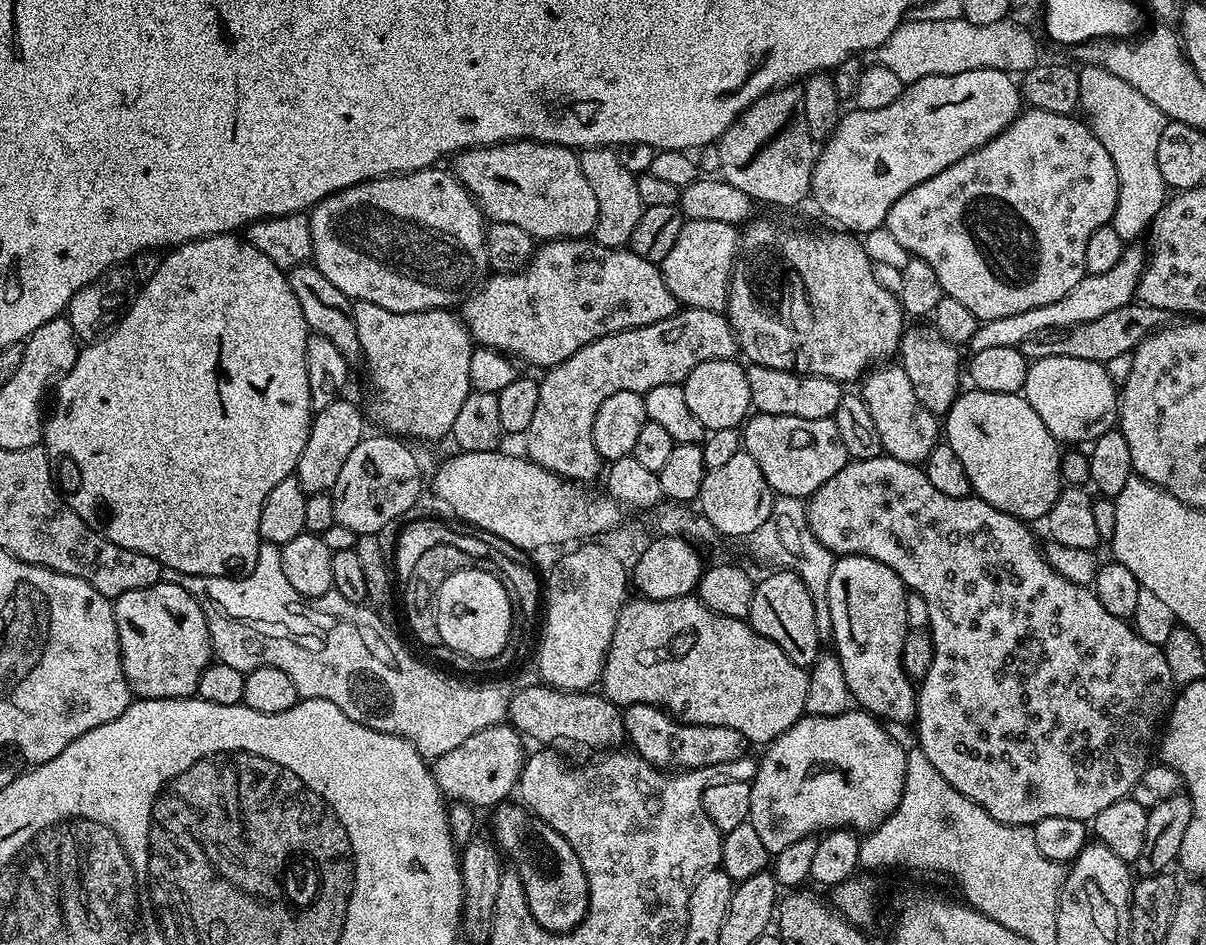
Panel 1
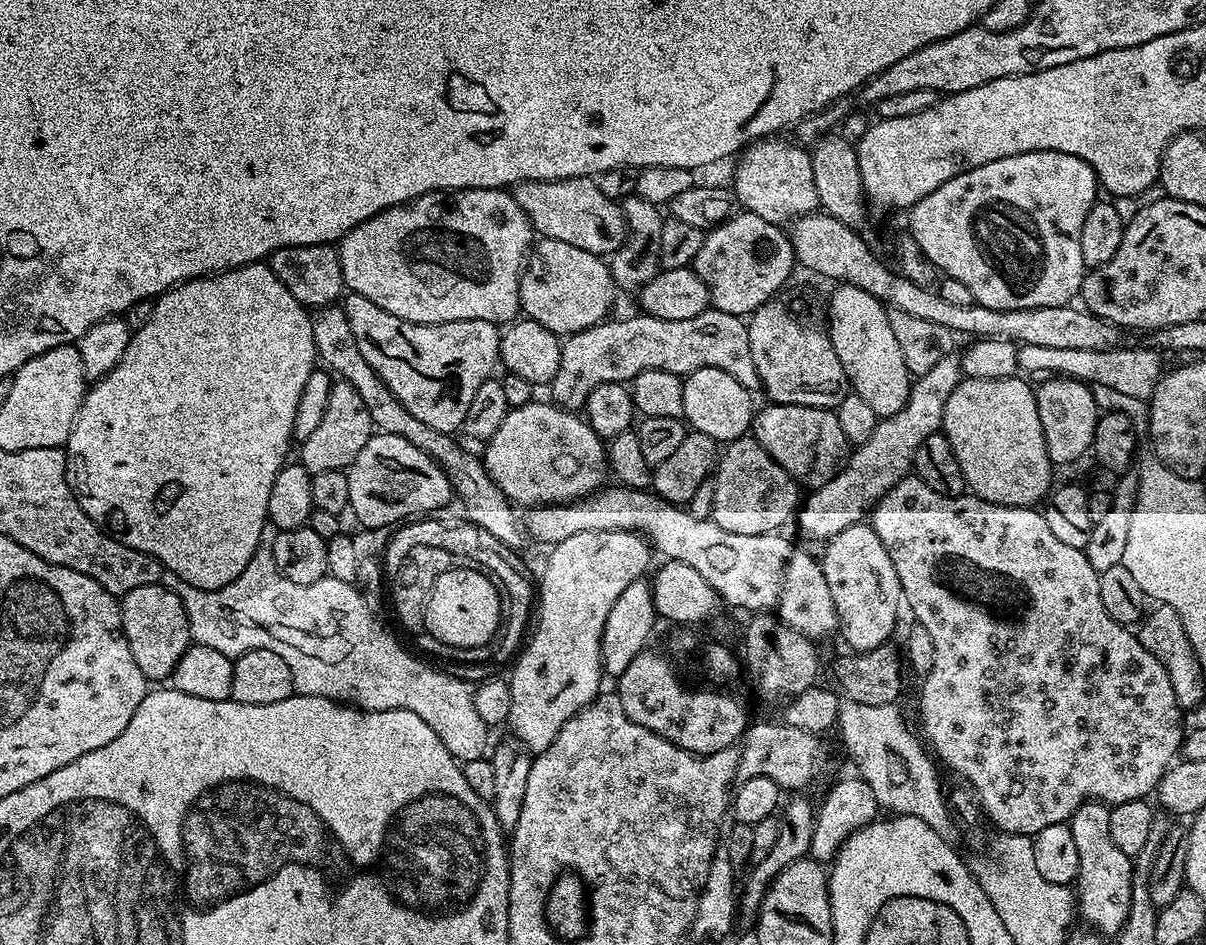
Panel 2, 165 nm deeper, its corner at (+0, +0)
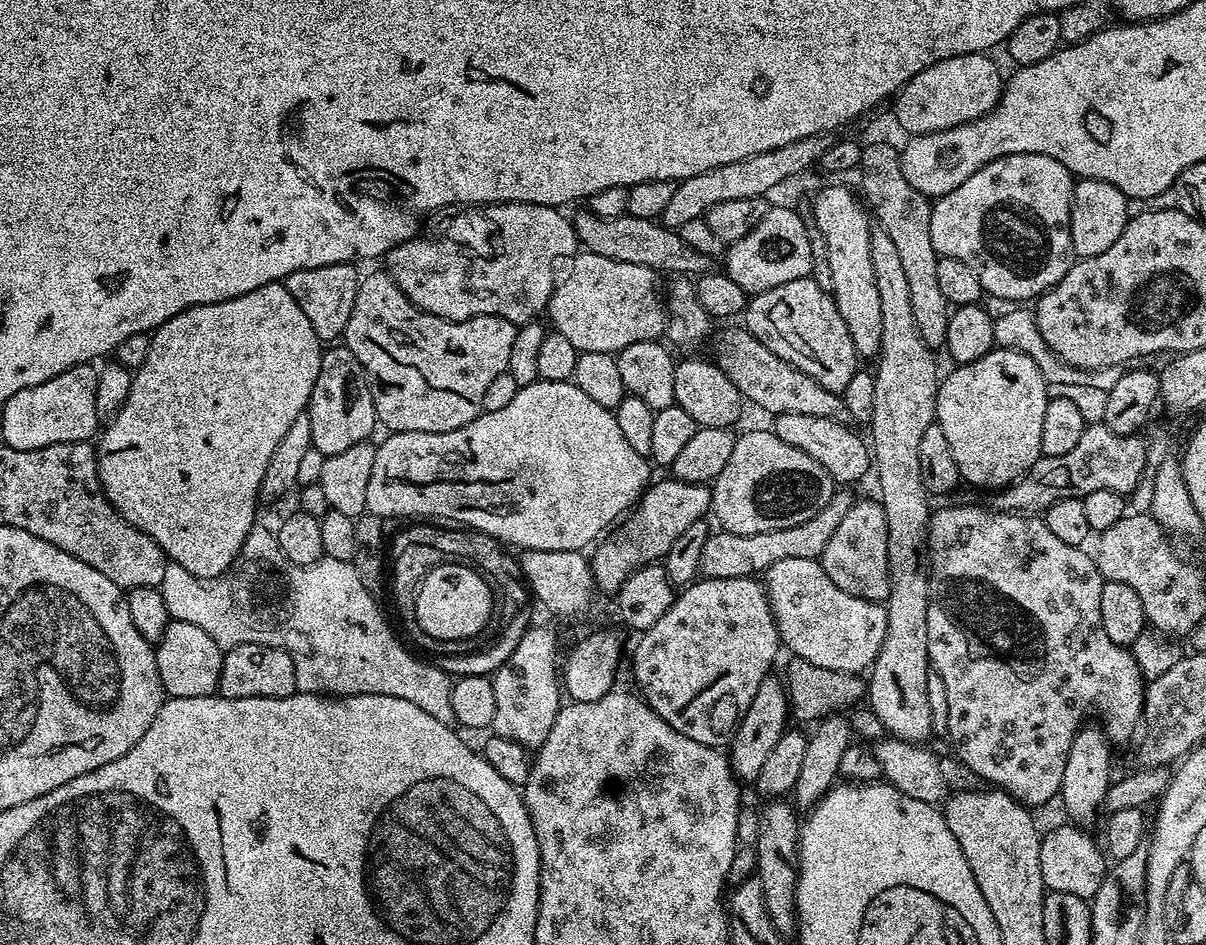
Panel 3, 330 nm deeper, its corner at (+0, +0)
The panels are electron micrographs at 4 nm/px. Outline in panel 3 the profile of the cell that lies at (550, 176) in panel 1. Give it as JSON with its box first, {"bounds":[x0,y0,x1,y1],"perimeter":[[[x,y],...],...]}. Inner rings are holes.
{"bounds":[571,210,709,278],"perimeter":[[[581,210],[571,217],[576,228],[576,239],[587,251],[602,254],[602,258],[614,258],[614,262],[634,262],[634,266],[646,266],[657,274],[675,274],[699,278],[709,271],[709,257],[698,254],[686,242],[682,242],[679,231],[664,227],[663,223],[634,218],[630,215],[618,218],[598,218],[593,212]]]}

